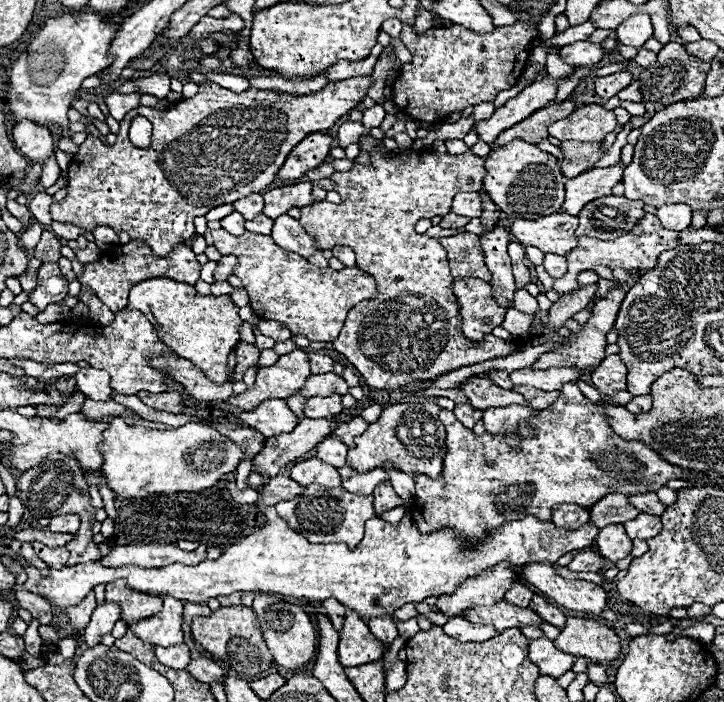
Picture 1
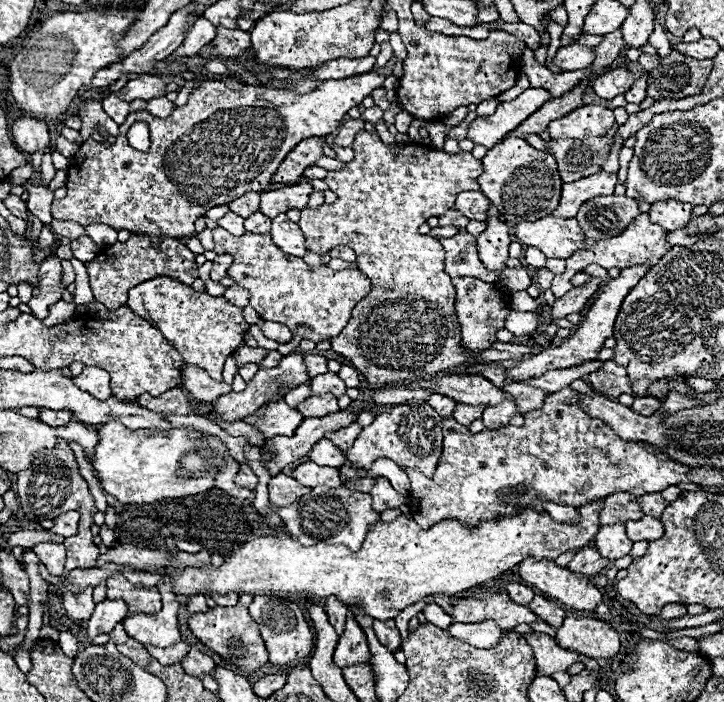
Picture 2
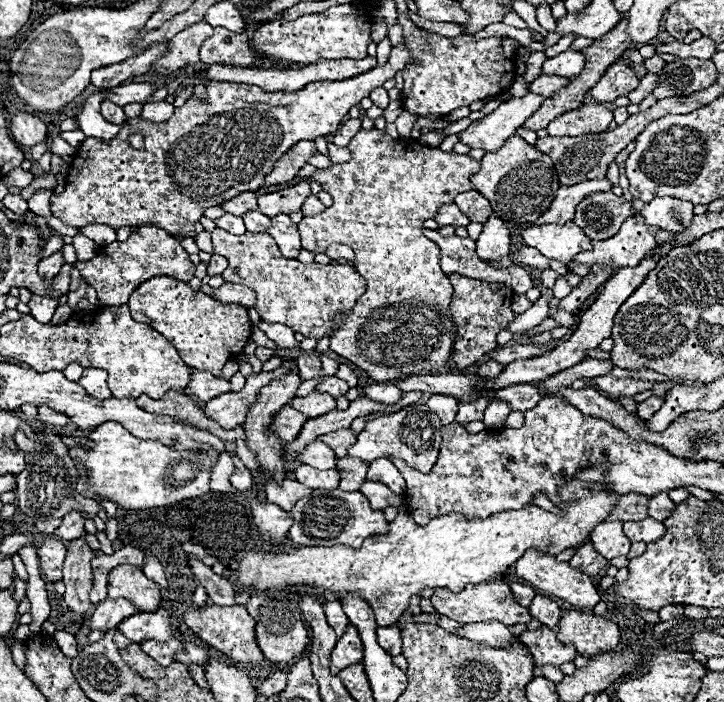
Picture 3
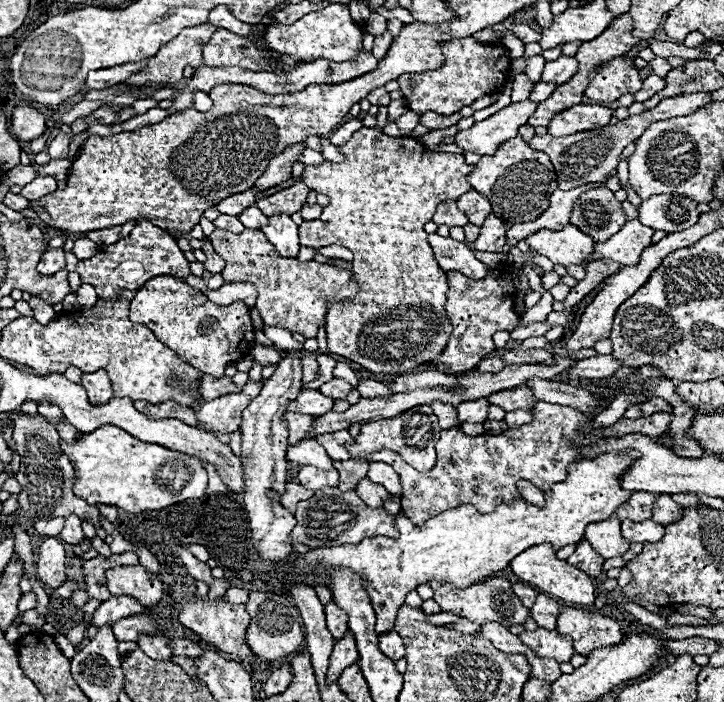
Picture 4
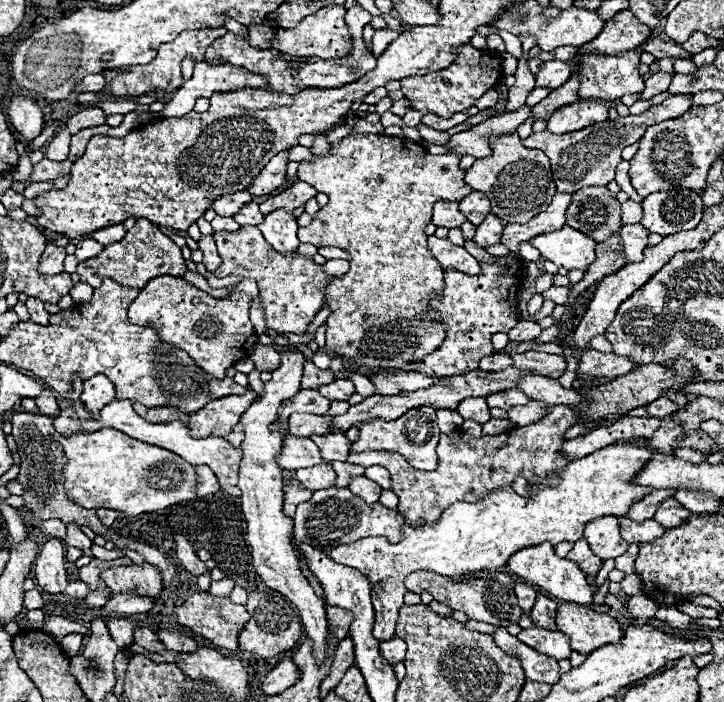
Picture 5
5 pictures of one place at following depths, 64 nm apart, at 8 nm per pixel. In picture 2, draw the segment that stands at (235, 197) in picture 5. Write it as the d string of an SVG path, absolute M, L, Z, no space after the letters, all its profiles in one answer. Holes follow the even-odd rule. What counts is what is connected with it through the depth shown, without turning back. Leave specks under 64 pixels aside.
M248 192L248 194L240 196L240 198L236 198L234 202L230 202L228 206L238 216L248 218L248 216L252 216L252 212L256 212L260 208L260 194L258 192Z

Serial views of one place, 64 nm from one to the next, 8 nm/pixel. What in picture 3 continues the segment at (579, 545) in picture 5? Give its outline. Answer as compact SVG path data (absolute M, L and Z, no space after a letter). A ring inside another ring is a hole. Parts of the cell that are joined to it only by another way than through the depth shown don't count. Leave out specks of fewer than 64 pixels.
M586 542L584 546L580 546L580 548L576 550L576 554L572 556L572 560L570 560L568 564L570 564L572 568L588 574L588 576L598 576L600 570L606 568L608 560L604 560L604 556L600 556L600 554L592 548L592 544Z

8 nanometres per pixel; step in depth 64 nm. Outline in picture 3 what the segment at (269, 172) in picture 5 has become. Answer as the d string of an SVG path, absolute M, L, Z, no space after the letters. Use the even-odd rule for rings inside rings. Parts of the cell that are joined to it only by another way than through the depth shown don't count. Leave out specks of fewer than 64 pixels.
M300 140L298 144L294 144L274 166L274 170L266 176L266 186L272 184L284 184L290 182L292 178L296 178L298 170L308 164L308 158L312 158L314 154L318 154L316 146L312 140Z

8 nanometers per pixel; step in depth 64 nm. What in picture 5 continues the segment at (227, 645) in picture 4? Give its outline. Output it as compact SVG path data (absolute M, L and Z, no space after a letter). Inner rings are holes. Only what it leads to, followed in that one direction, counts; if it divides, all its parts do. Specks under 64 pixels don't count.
M196 592L192 594L180 608L176 614L178 622L190 630L194 630L196 634L208 638L210 642L214 642L218 648L226 648L232 652L240 652L238 646L238 632L244 628L244 624L250 620L246 606L242 604L232 604L228 598L216 598L208 592Z

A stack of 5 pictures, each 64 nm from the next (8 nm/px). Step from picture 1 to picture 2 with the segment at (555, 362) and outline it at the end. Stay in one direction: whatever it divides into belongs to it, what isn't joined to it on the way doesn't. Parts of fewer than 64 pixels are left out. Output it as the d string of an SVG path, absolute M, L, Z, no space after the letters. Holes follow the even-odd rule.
M644 264L644 266L620 270L620 276L618 276L618 278L612 278L610 282L604 284L604 288L602 288L602 292L598 294L596 302L590 306L590 310L588 310L582 326L578 326L578 330L576 330L564 344L560 344L558 348L548 348L548 350L536 354L534 358L520 362L516 368L508 370L508 372L506 372L508 382L512 382L514 378L526 380L526 378L542 376L542 374L548 372L550 368L570 368L570 366L576 366L576 364L584 364L584 362L588 362L588 360L598 360L598 352L604 348L604 340L612 336L614 320L616 320L616 316L618 316L618 310L620 310L620 304L622 304L624 296L640 282L640 278L648 272L648 268L650 268L650 266Z

